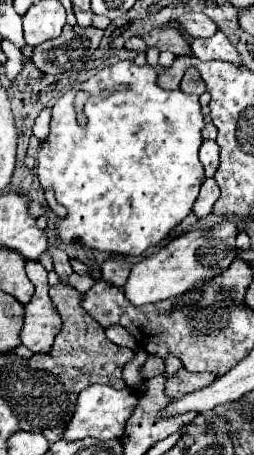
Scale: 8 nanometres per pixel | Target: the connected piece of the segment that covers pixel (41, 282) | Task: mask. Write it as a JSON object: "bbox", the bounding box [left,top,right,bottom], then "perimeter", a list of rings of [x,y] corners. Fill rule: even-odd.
{"bbox":[21,262,61,352],"perimeter":[[[27,262],[27,278],[35,286],[31,302],[25,306],[25,326],[21,330],[21,344],[31,352],[45,352],[51,348],[55,334],[61,328],[61,318],[53,310],[51,298],[47,294],[47,270],[39,262]]]}

